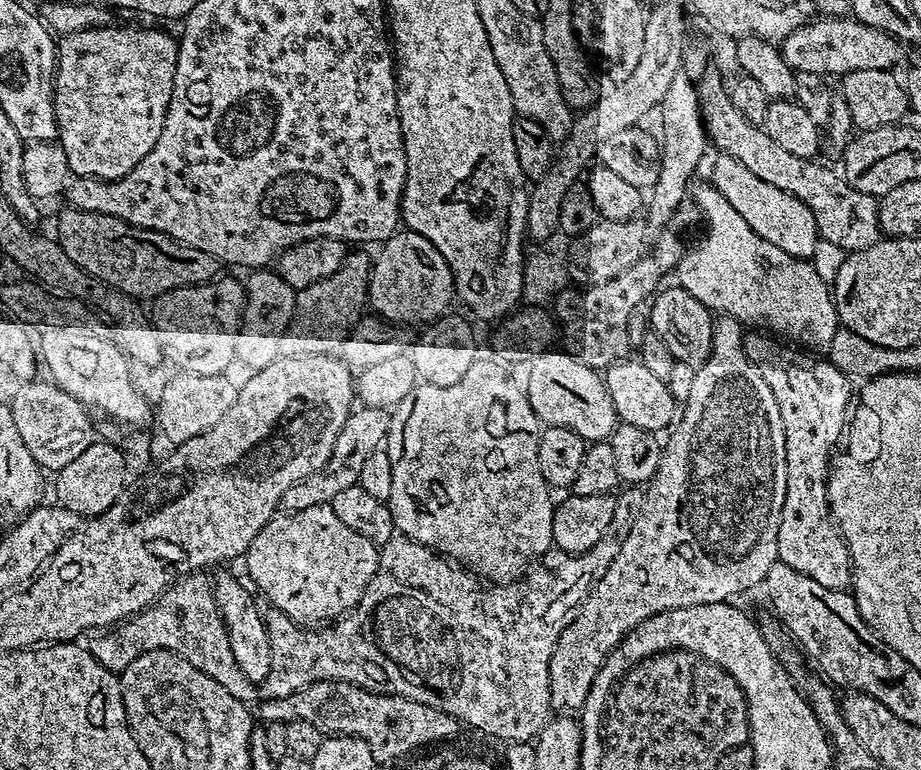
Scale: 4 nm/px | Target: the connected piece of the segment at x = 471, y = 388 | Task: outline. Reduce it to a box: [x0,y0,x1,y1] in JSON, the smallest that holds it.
[386,358,554,584]

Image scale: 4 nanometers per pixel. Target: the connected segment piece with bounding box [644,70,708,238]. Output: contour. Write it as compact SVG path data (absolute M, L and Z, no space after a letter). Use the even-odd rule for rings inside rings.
M681 70L674 76L662 102L658 107L660 114L661 161L658 181L649 189L644 208L645 233L656 237L665 231L671 222L675 208L684 201L688 192L688 182L701 162L708 137L705 124L700 115L697 85L689 78L687 71Z

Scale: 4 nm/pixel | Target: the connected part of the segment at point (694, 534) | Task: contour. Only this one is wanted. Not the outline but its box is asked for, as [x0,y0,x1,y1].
[550,314,786,708]

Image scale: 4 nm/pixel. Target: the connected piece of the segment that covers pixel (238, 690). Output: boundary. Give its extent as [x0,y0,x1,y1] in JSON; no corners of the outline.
[90,570,258,702]

